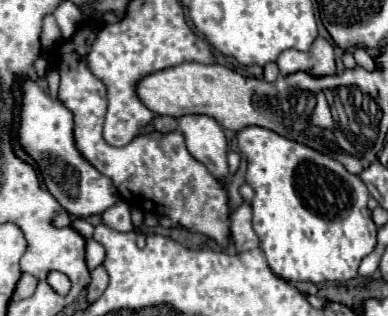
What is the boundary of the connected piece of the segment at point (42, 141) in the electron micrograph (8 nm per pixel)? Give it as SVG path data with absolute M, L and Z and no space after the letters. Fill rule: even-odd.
M24 80L20 82L22 106L20 106L20 128L18 142L24 152L36 162L48 192L56 198L56 202L76 218L88 218L94 214L102 214L110 206L114 206L120 196L108 176L98 172L74 146L74 116L72 112L58 100L50 98L46 90L42 90L36 82Z

